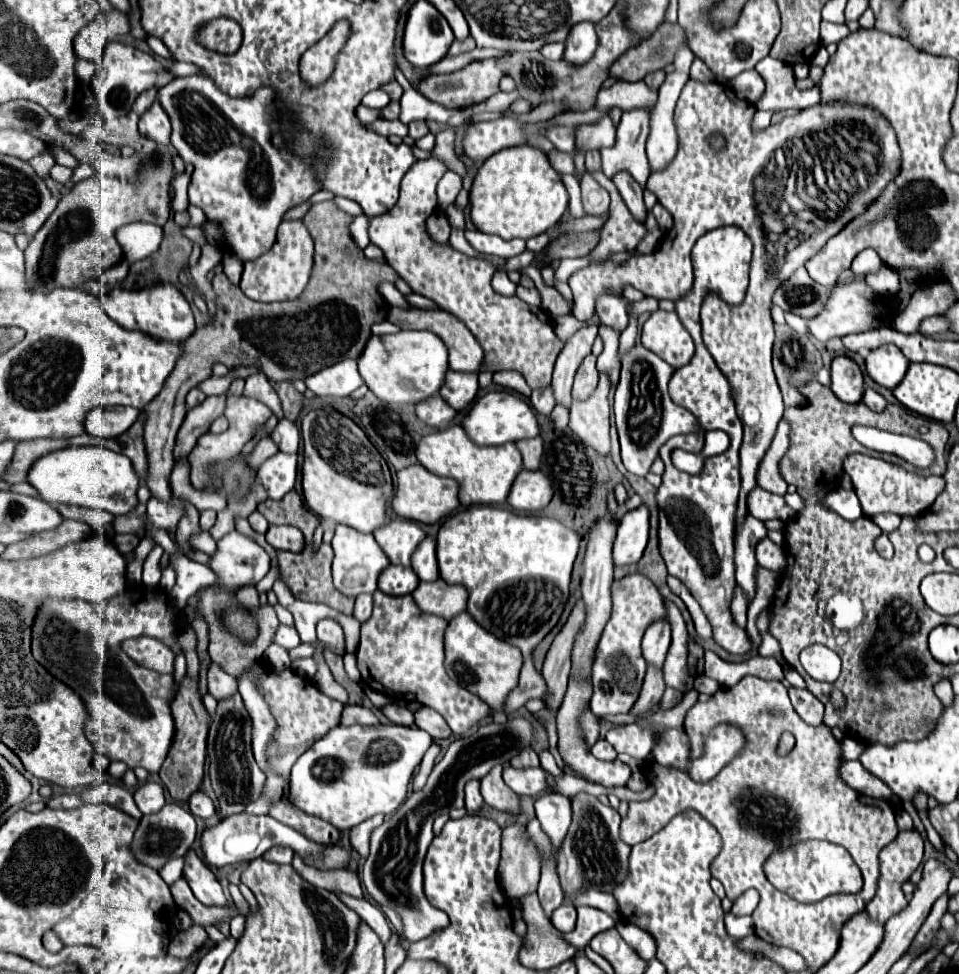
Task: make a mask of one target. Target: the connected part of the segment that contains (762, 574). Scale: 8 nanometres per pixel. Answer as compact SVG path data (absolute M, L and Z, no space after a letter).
M759 567L757 577L755 577L755 581L757 581L757 591L755 591L753 603L749 605L747 633L749 633L751 641L753 641L757 647L761 645L761 635L759 635L759 629L757 629L755 623L757 623L759 613L761 613L765 607L769 607L769 601L771 601L773 593L775 593L775 587L777 587L777 577L779 577L777 573L767 571L767 569L763 569L763 567Z

